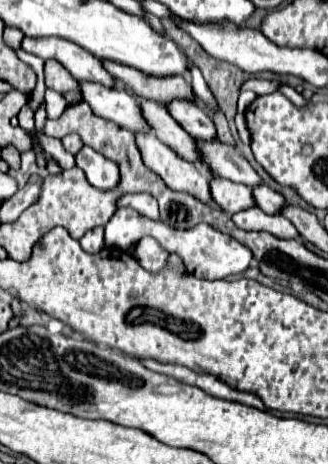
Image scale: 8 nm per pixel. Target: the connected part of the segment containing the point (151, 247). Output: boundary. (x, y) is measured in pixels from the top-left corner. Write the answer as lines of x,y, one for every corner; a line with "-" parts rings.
145,236
138,241
133,256
140,261
144,269
152,273
160,273
168,261
168,251
164,251
150,236

